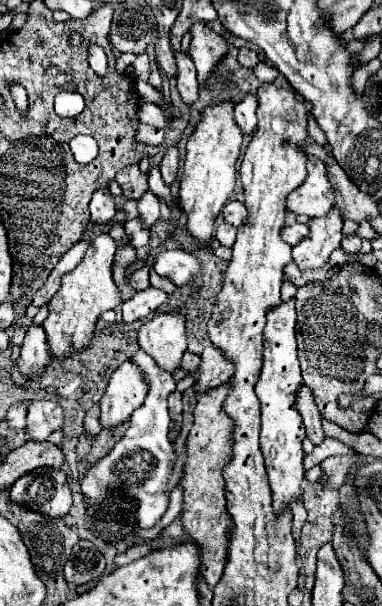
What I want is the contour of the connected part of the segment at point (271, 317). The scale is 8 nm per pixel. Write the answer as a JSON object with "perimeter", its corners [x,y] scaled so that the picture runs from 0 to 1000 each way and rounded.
{"perimeter":[[[746,498],[730,502],[725,508],[704,512],[699,518],[699,535],[688,541],[688,604],[683,604],[683,617],[668,637],[668,650],[683,663],[683,716],[678,716],[678,729],[683,729],[683,746],[694,756],[694,772],[699,772],[699,785],[704,785],[704,802],[715,812],[715,838],[720,845],[736,845],[746,832],[757,832],[757,825],[777,822],[793,825],[793,805],[788,799],[798,795],[798,776],[793,776],[793,743],[788,743],[788,729],[798,723],[798,706],[788,696],[788,683],[777,680],[777,647],[793,637],[793,624],[788,624],[788,611],[783,611],[783,591],[777,591],[777,568],[772,568],[772,498]]]}

